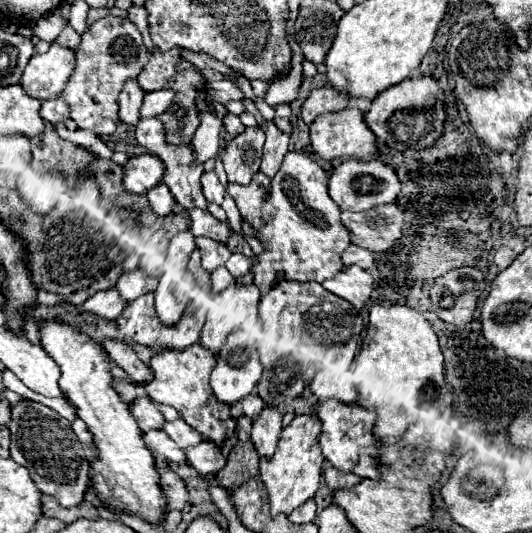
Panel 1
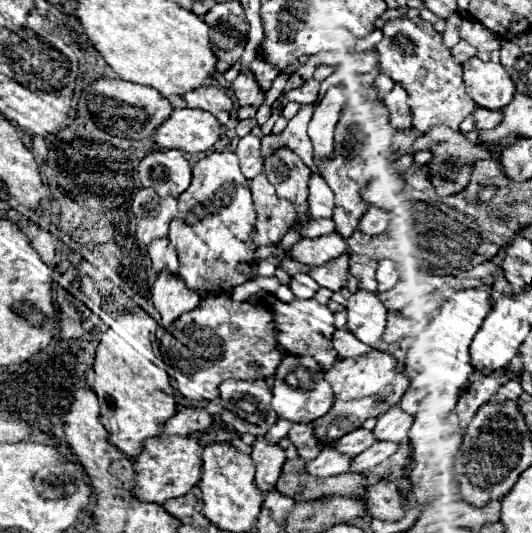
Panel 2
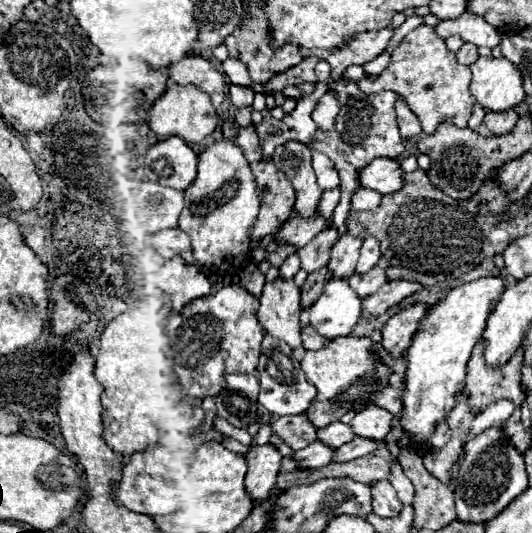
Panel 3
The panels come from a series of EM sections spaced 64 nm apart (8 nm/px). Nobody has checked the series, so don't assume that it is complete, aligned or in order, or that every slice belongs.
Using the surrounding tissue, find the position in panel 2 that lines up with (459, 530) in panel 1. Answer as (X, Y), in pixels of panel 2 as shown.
(78, 531)

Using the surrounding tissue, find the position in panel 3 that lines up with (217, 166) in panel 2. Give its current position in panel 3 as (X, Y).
(223, 154)

